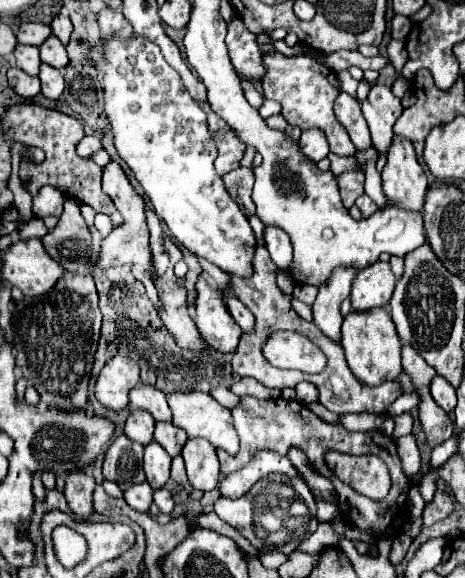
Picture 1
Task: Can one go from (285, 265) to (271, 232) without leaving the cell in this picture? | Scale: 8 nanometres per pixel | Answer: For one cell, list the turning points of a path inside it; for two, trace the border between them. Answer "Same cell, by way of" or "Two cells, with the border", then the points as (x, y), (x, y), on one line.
Same cell, by way of (277, 255)

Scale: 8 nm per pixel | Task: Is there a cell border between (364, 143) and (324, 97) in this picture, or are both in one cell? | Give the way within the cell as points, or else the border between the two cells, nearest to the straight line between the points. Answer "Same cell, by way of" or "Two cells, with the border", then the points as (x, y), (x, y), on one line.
Two cells, with the border (341, 91), (333, 106), (334, 113), (339, 118), (340, 123), (344, 125), (352, 143), (356, 146), (357, 152)

